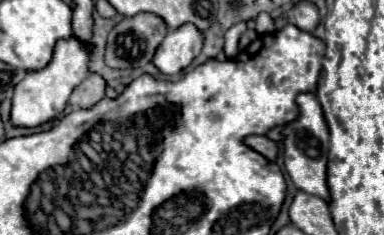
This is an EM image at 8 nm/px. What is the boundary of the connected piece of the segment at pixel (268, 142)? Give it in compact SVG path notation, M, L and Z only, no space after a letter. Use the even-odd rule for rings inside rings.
M257 135L247 137L247 145L253 147L255 151L259 151L261 155L265 155L271 161L275 161L277 155L279 155L279 145L269 137L257 137Z

